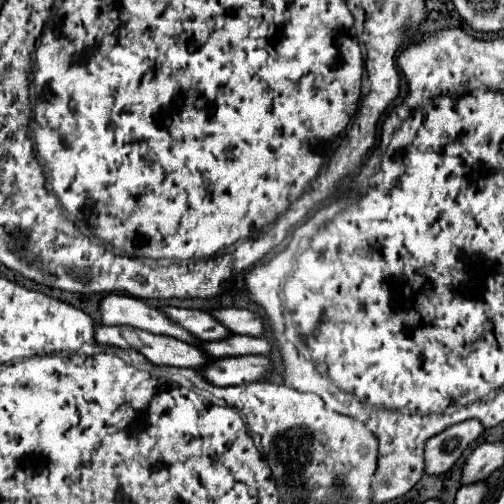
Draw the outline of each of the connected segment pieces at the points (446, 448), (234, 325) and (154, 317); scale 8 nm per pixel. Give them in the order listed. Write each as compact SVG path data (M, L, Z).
M467 420L427 440L425 472L435 474L435 476L445 474L461 458L463 450L483 434L483 430L485 428L479 424L479 420Z
M221 308L211 312L221 324L225 324L235 334L247 334L247 336L263 336L265 324L255 312L241 310L241 308Z
M125 294L105 296L101 300L101 316L103 316L103 324L107 326L133 326L155 334L175 336L179 340L187 340L189 344L201 344L197 336L175 324L161 310L133 296L125 296Z

